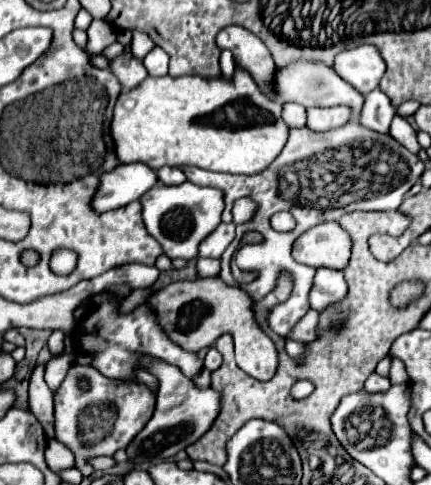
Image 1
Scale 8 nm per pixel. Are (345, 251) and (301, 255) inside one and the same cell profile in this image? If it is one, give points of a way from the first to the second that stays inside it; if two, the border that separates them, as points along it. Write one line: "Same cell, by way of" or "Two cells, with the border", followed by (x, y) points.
Same cell, by way of (323, 247)

